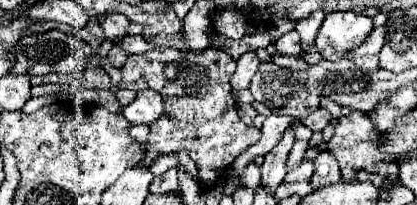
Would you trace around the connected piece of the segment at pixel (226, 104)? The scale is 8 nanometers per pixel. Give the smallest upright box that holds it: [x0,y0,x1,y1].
[121,49,261,189]

